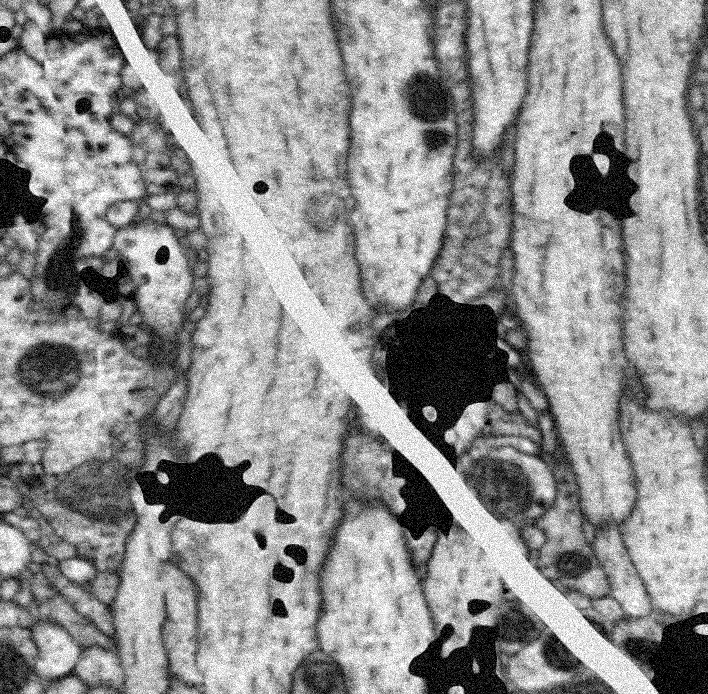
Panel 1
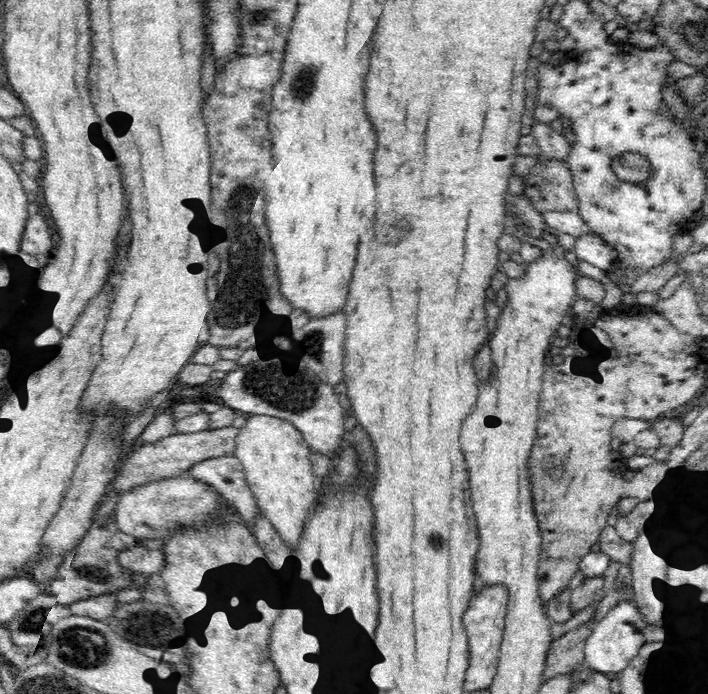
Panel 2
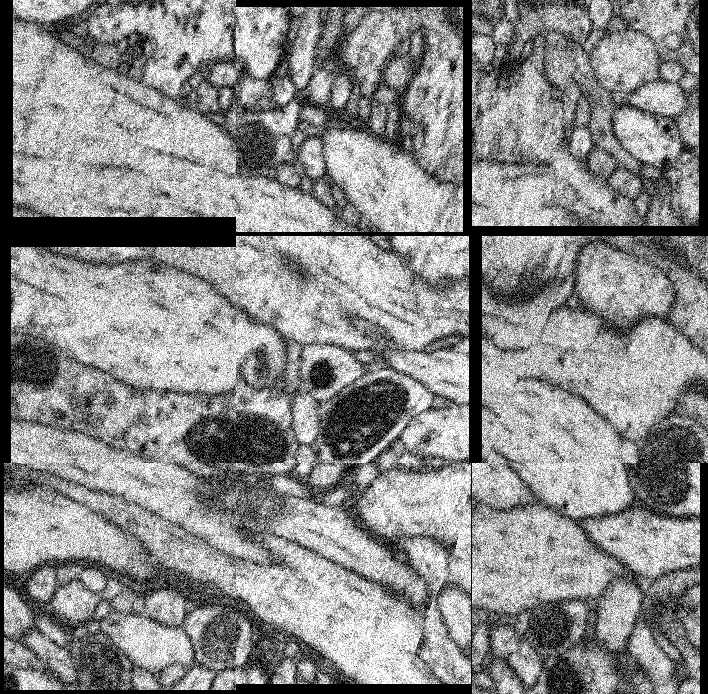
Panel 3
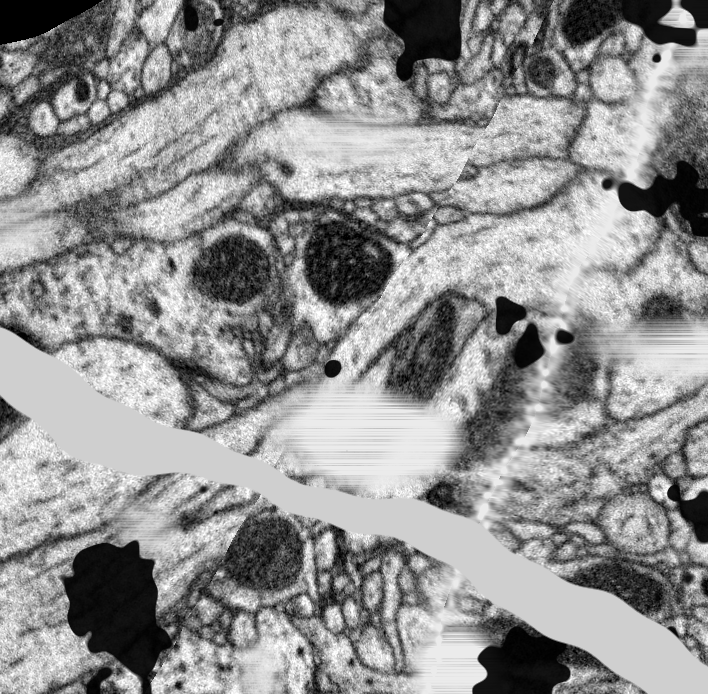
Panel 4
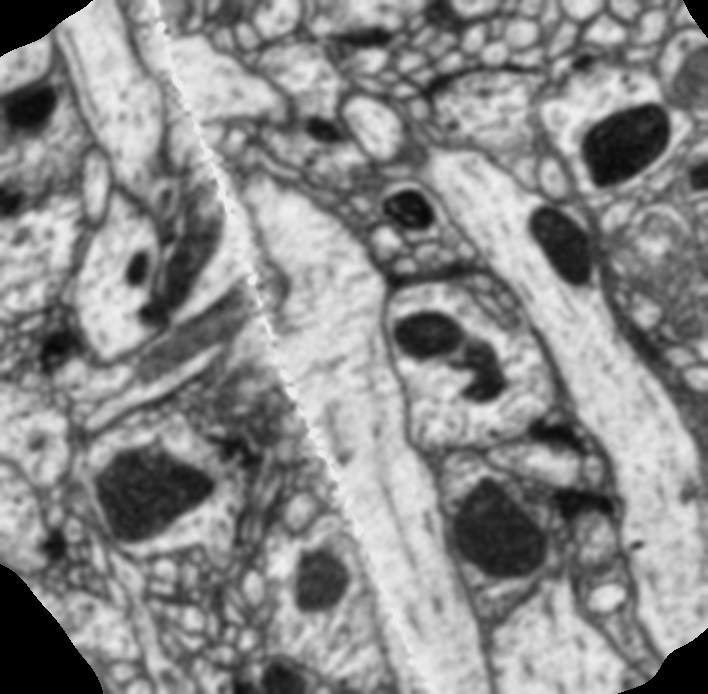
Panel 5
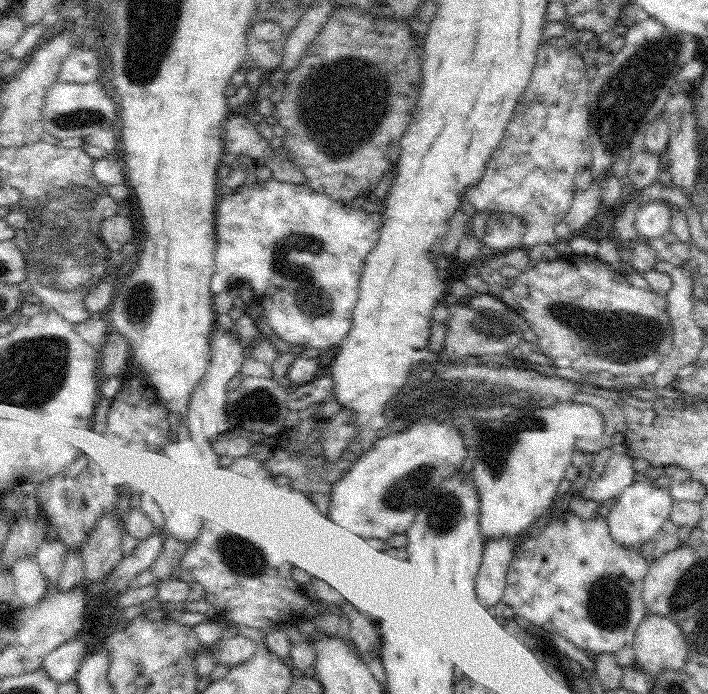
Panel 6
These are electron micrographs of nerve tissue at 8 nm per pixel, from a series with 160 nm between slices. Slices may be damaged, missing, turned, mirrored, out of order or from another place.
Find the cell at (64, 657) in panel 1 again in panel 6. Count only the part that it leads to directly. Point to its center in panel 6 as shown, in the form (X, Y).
(639, 511)

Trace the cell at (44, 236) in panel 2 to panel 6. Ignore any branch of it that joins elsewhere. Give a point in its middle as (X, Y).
(116, 231)

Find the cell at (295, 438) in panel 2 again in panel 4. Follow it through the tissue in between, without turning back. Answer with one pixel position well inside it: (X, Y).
(502, 188)

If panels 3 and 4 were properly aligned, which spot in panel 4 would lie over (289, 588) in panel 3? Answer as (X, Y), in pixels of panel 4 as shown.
(252, 62)

